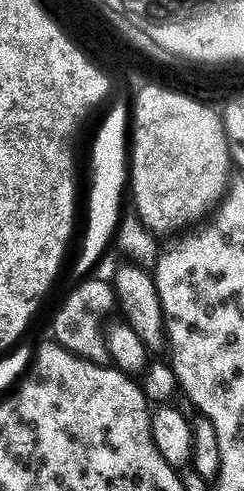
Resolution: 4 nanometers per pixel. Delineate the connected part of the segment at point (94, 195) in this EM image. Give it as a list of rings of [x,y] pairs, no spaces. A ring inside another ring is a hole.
[[[126,102],[118,104],[119,111],[111,115],[111,123],[103,127],[103,139],[99,139],[99,151],[95,151],[95,180],[90,182],[89,194],[91,200],[87,199],[87,236],[83,239],[83,252],[79,255],[75,267],[83,274],[90,276],[91,271],[99,263],[99,258],[107,251],[107,246],[112,246],[116,238],[119,224],[121,222],[121,210],[119,206],[123,203],[123,191],[129,187],[129,107]]]

